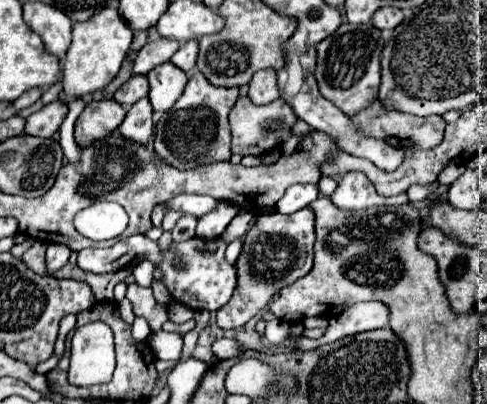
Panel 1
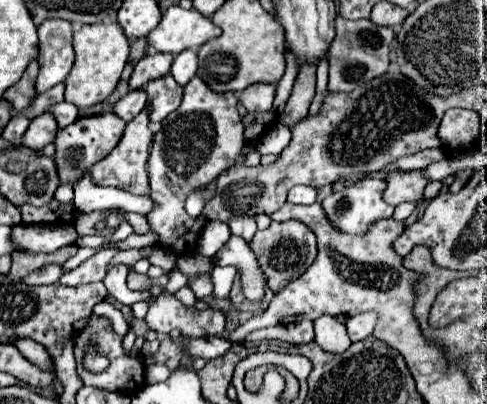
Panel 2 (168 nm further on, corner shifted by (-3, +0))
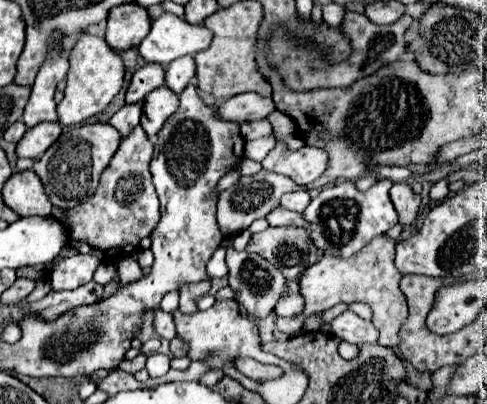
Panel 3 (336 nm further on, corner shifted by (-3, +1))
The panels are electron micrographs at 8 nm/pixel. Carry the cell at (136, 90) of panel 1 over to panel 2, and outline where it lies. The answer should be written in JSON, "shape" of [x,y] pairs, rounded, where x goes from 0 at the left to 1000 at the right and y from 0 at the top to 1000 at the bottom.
{"shape":[[[275,220],[263,225],[238,260],[234,260],[234,280],[242,290],[251,290],[255,300],[275,295],[292,270],[300,265],[300,225],[296,220]]]}

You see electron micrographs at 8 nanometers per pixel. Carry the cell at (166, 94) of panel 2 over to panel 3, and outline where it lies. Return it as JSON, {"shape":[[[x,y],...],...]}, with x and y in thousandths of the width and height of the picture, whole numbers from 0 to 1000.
{"shape":[[[329,213],[300,238],[292,257],[287,312],[308,342],[316,342],[337,312],[337,302],[361,277],[361,267],[366,267],[366,238],[357,228],[345,228],[341,213]]]}

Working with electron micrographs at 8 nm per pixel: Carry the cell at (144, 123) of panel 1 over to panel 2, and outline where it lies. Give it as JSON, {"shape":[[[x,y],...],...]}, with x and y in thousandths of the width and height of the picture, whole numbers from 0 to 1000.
{"shape":[[[292,270],[271,300],[263,300],[251,344],[242,349],[242,359],[226,374],[226,384],[218,384],[209,399],[201,399],[189,413],[189,443],[201,458],[230,458],[230,463],[246,463],[263,478],[275,483],[296,483],[304,478],[304,428],[300,428],[300,399],[304,399],[304,369],[312,354],[312,324],[304,319],[304,270]]]}

